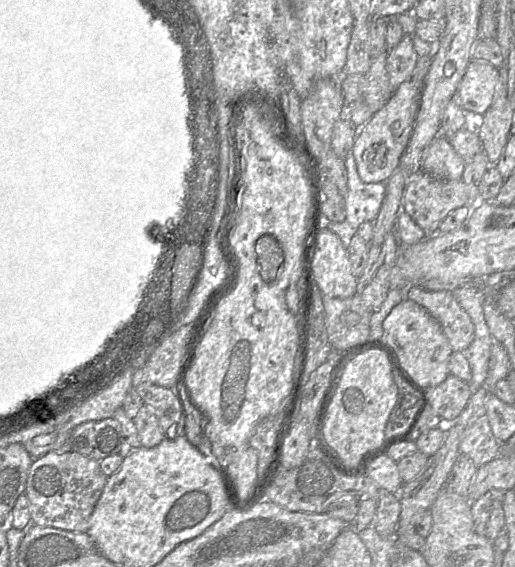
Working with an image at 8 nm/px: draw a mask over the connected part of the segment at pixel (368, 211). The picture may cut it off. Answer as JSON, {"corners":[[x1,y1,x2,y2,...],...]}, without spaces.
{"corners":[[353,153,345,158,347,170,346,218,343,222,325,222,347,248,359,226,366,221,374,222,381,209,386,193,386,183,365,183,361,180]]}

